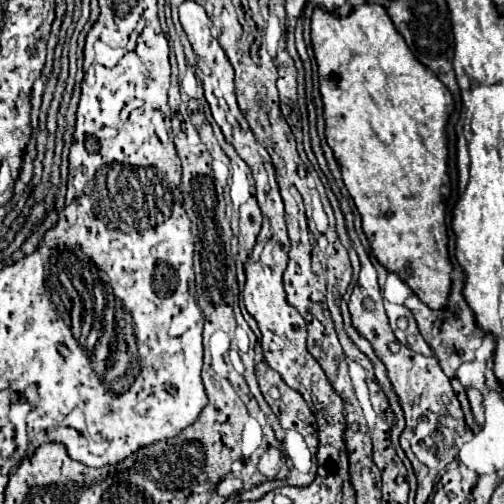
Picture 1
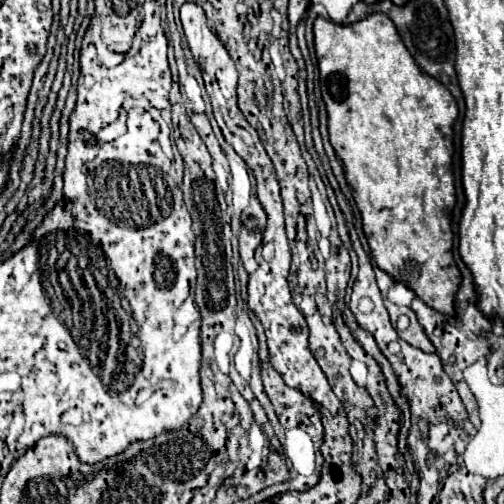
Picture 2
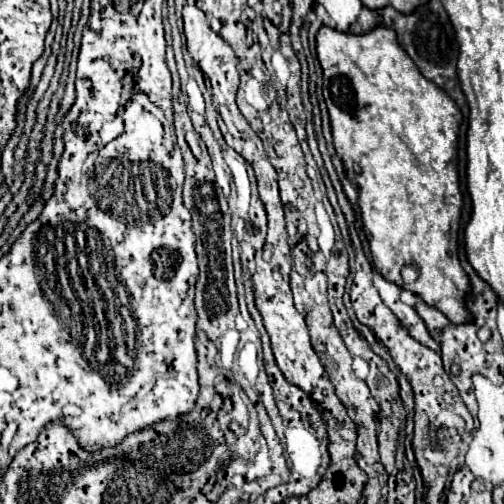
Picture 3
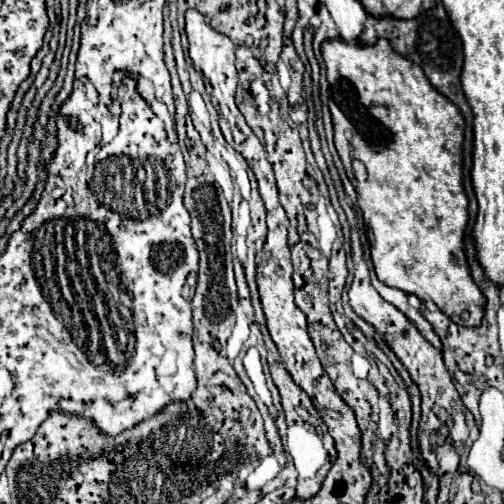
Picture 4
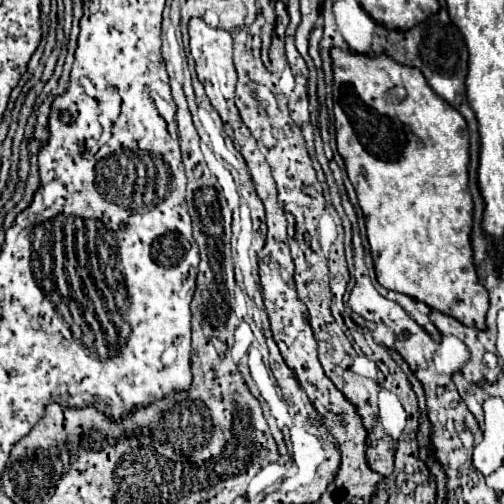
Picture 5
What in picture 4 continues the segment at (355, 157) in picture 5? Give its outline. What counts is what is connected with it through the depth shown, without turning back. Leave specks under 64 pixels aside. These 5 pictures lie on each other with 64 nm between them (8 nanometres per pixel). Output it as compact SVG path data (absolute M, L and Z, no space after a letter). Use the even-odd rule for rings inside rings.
M342 38L324 40L322 58L330 86L328 106L334 124L334 146L358 192L358 206L364 214L376 276L388 286L416 294L424 302L434 302L460 326L478 326L486 300L470 276L462 244L468 222L468 198L462 188L462 112L432 88L418 64L396 54L384 38L378 38L372 46L352 46ZM354 158L368 170L364 182L358 182L352 174L350 162Z

